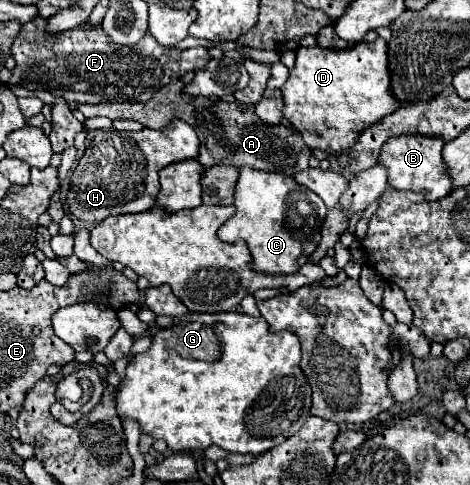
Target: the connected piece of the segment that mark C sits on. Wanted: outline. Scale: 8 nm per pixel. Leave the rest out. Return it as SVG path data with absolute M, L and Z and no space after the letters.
M242 166L234 198L236 214L220 226L218 236L224 242L244 240L254 258L254 270L292 274L306 264L320 242L320 230L326 218L324 202L314 192L300 186L290 176Z

